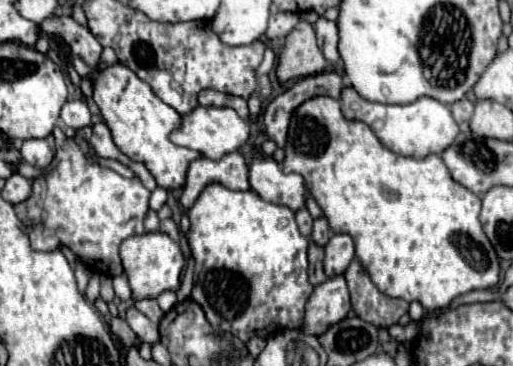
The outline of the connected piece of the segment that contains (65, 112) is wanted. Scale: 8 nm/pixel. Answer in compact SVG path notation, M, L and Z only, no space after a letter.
M68 101L64 107L62 107L62 123L72 127L72 129L82 129L82 127L88 127L90 125L90 111L88 111L88 105L86 101Z

